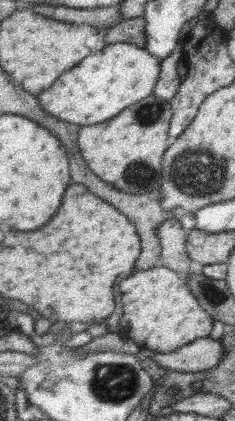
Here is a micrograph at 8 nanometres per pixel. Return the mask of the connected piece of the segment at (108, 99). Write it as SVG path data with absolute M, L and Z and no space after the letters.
M124 42L108 44L101 52L81 59L75 68L63 72L47 92L36 96L41 107L61 121L83 126L104 123L131 104L153 95L161 74L161 62L161 57L140 46Z

